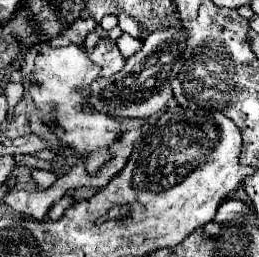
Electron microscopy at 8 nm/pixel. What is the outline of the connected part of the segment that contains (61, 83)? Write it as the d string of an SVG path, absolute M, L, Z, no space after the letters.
M39 43L31 47L21 65L21 73L25 79L39 87L31 87L31 95L39 115L45 123L57 121L65 131L57 133L63 143L73 147L77 153L87 157L87 171L97 171L109 159L109 147L121 135L119 121L107 117L103 113L91 113L87 105L81 105L81 97L87 95L89 85L99 77L99 67L89 61L87 53L75 45L53 49L49 43Z

